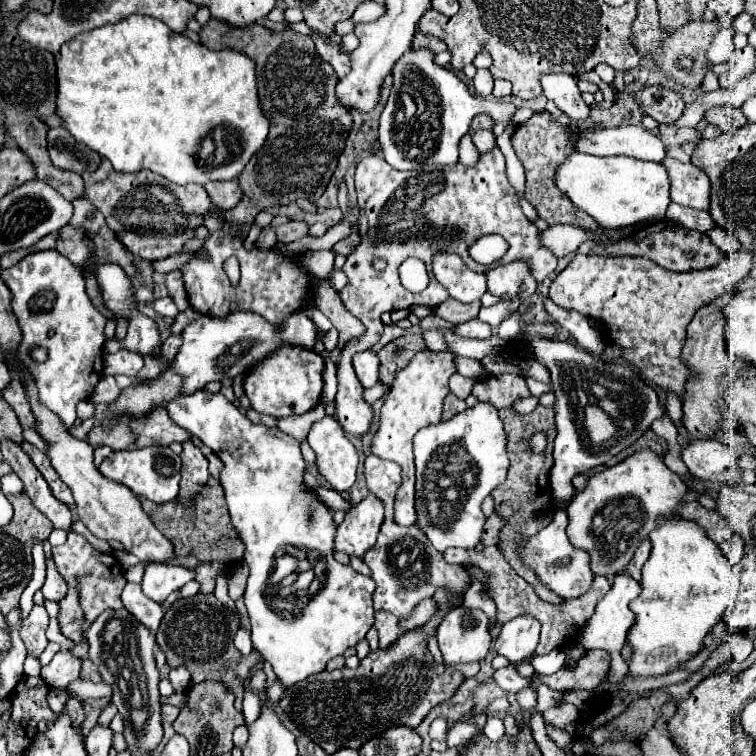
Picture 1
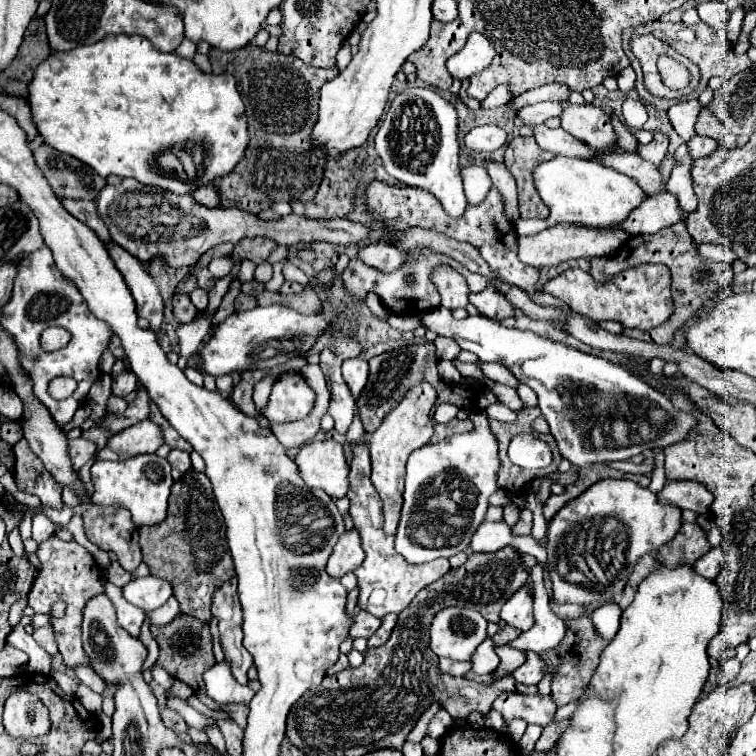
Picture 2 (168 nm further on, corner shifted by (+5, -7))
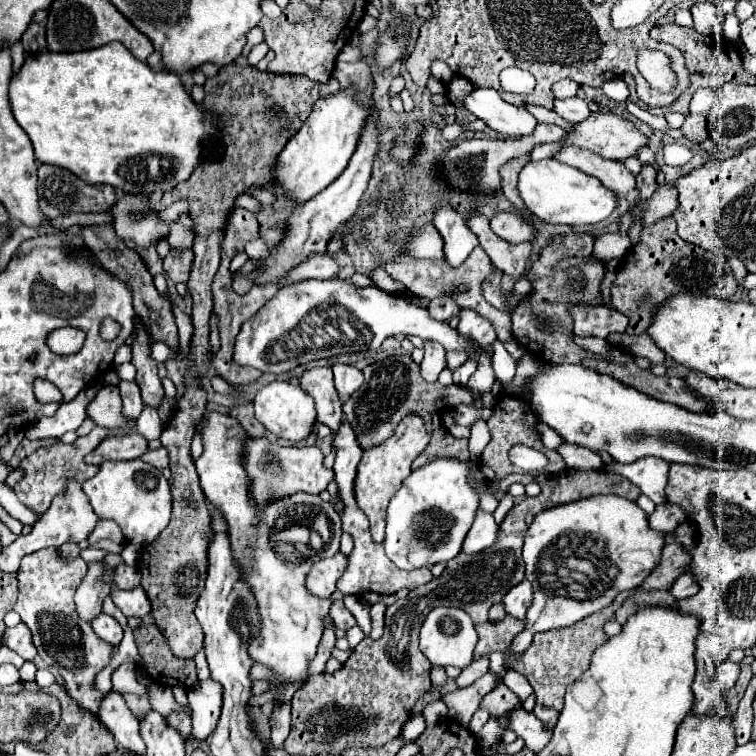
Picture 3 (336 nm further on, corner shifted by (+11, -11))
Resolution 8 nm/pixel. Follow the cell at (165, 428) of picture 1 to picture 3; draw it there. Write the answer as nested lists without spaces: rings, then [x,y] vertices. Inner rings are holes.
[[[139,433],[125,435],[109,435],[101,441],[101,445],[85,457],[85,463],[99,465],[101,459],[139,459],[147,451],[147,439]]]

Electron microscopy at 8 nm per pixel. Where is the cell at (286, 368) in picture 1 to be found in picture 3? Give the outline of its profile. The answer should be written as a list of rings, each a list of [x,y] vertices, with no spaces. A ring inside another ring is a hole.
[[[273,381],[255,395],[253,405],[255,405],[255,417],[277,437],[283,437],[289,441],[303,441],[313,431],[315,403],[313,403],[313,397],[305,393],[301,387],[289,385],[285,381]]]

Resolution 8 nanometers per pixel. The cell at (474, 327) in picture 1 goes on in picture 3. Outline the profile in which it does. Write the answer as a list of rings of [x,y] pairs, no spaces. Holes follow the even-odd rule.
[[[427,341],[425,343],[425,357],[421,361],[421,377],[425,381],[439,381],[441,385],[451,385],[451,371],[445,367],[445,349],[435,343],[435,341]]]

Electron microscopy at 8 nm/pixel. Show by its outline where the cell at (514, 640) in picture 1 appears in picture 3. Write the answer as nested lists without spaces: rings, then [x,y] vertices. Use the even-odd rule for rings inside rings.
[[[527,579],[521,581],[517,587],[513,587],[503,599],[507,615],[511,615],[515,619],[525,619],[525,611],[531,603],[531,593],[533,593],[533,589],[531,589],[531,583]]]

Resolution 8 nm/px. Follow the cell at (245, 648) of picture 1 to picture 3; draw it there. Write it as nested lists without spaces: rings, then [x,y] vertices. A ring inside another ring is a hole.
[[[215,679],[199,681],[193,687],[193,693],[189,691],[187,695],[189,695],[189,707],[193,709],[193,739],[203,741],[213,731],[221,715],[221,703],[223,703],[221,683],[217,683]]]

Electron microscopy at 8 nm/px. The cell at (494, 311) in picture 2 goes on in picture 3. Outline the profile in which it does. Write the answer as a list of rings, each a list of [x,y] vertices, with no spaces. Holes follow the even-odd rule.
[[[463,307],[459,317],[461,321],[457,331],[461,331],[463,335],[469,335],[469,339],[477,339],[477,343],[489,343],[489,345],[497,339],[493,323],[487,321],[483,315],[479,315],[475,309]]]

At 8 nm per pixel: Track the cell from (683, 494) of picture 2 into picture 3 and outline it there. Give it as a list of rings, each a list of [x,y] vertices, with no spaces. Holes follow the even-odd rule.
[[[661,503],[655,507],[655,511],[649,515],[649,525],[655,529],[655,531],[661,531],[665,533],[667,537],[673,535],[675,527],[679,523],[687,521],[687,511],[681,509],[681,505],[675,505],[675,503]]]

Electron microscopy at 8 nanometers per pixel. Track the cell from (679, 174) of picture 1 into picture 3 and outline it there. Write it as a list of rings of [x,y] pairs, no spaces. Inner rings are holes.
[[[565,147],[561,153],[555,155],[561,159],[561,163],[567,163],[571,167],[577,167],[605,183],[615,193],[629,193],[633,191],[635,185],[635,175],[627,171],[623,161],[613,161],[613,159],[603,159],[601,155],[587,151],[587,149],[577,149],[577,147]]]

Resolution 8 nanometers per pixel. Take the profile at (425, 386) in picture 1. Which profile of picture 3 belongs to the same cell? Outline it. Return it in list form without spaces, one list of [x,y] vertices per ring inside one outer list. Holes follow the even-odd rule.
[[[405,415],[389,439],[363,453],[361,463],[357,467],[355,495],[357,495],[357,505],[365,511],[365,515],[371,521],[371,535],[377,543],[383,541],[385,537],[387,505],[391,497],[397,493],[397,489],[401,487],[403,479],[409,475],[413,459],[427,447],[427,443],[429,443],[429,433],[425,429],[425,421],[421,419],[421,415]]]

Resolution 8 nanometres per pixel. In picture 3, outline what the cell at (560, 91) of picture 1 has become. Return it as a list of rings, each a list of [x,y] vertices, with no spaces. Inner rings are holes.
[[[591,113],[585,121],[573,125],[569,131],[565,131],[565,137],[557,143],[545,143],[545,145],[537,145],[533,147],[531,151],[531,159],[533,161],[541,161],[541,159],[549,159],[553,157],[555,153],[559,153],[563,147],[569,147],[569,145],[575,145],[575,147],[581,147],[581,149],[589,149],[605,159],[615,159],[615,161],[623,161],[631,155],[637,155],[637,149],[641,145],[647,145],[647,139],[645,135],[641,135],[631,121],[625,121],[613,113]]]

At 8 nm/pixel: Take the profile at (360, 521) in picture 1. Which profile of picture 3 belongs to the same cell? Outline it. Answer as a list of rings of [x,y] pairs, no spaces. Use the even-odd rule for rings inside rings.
[[[341,551],[329,559],[317,561],[307,575],[309,591],[313,591],[313,595],[317,595],[317,597],[329,597],[337,589],[335,585],[337,585],[339,577],[343,575],[347,563],[349,561]]]

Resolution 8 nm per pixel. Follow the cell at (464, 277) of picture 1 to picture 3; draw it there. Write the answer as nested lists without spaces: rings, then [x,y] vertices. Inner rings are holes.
[[[437,297],[429,303],[427,309],[433,315],[433,319],[441,319],[441,321],[449,321],[451,317],[459,315],[459,305],[451,297]]]

